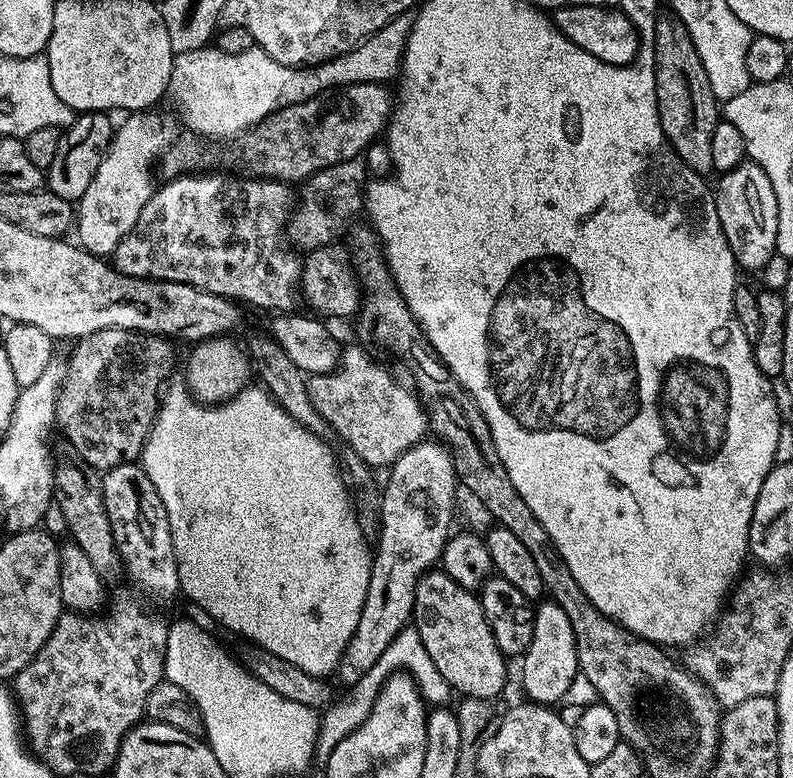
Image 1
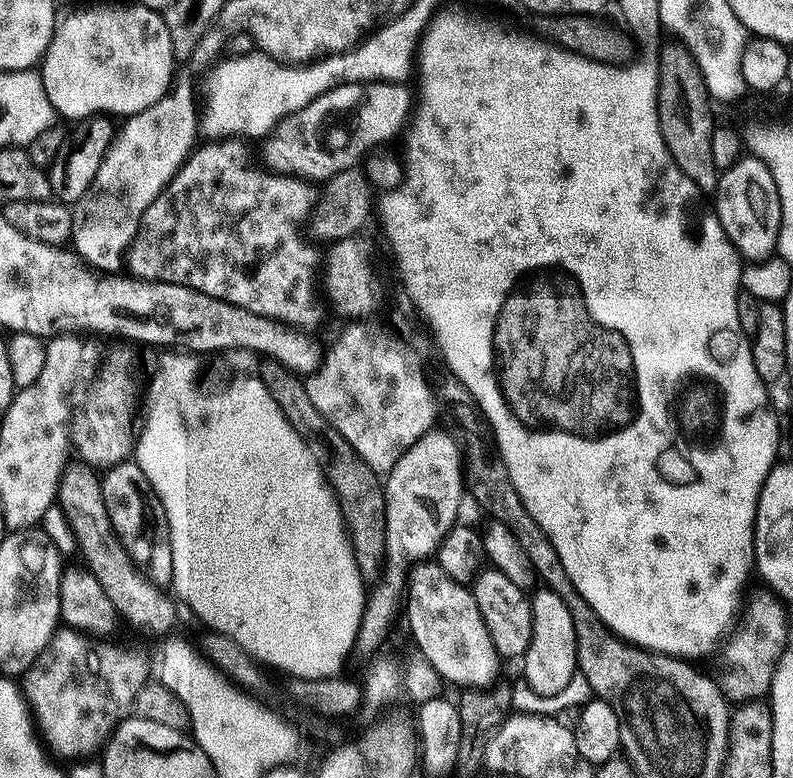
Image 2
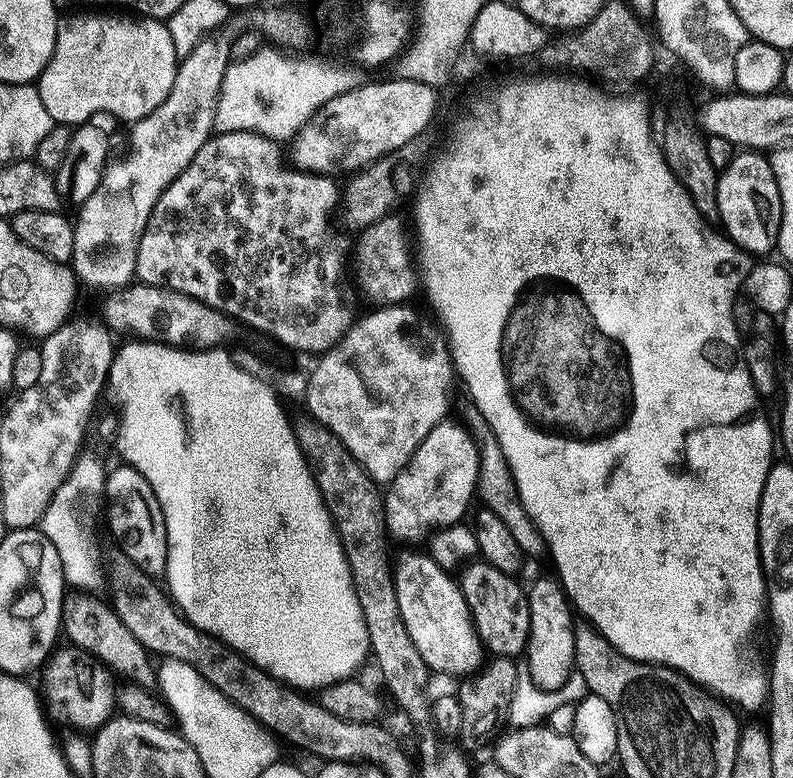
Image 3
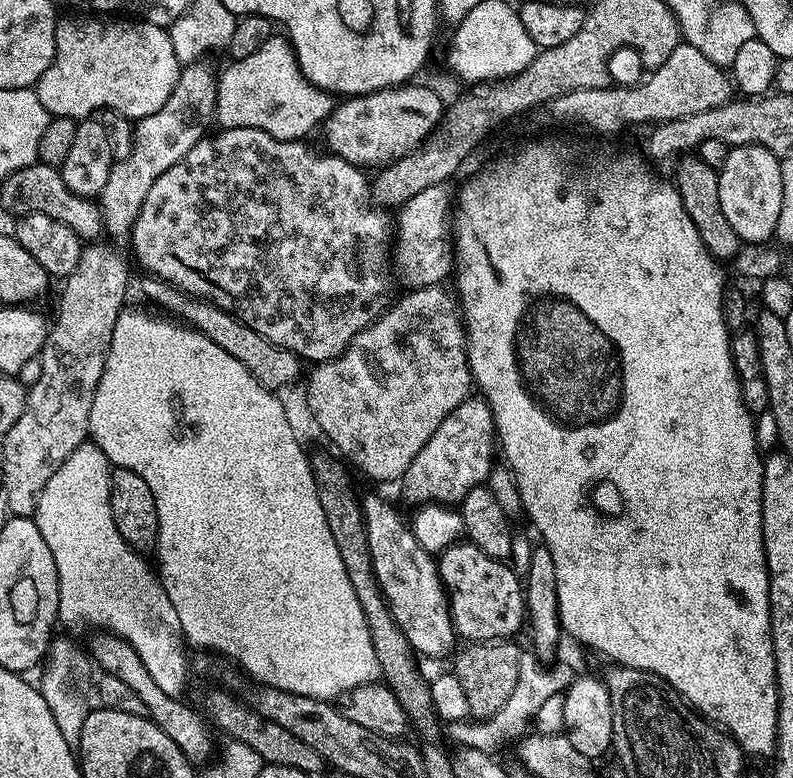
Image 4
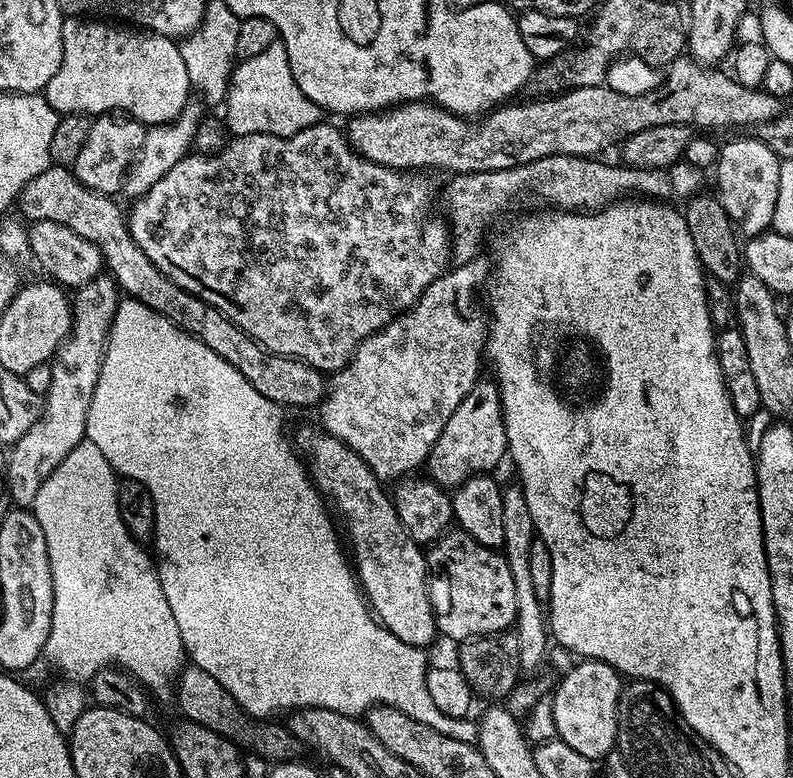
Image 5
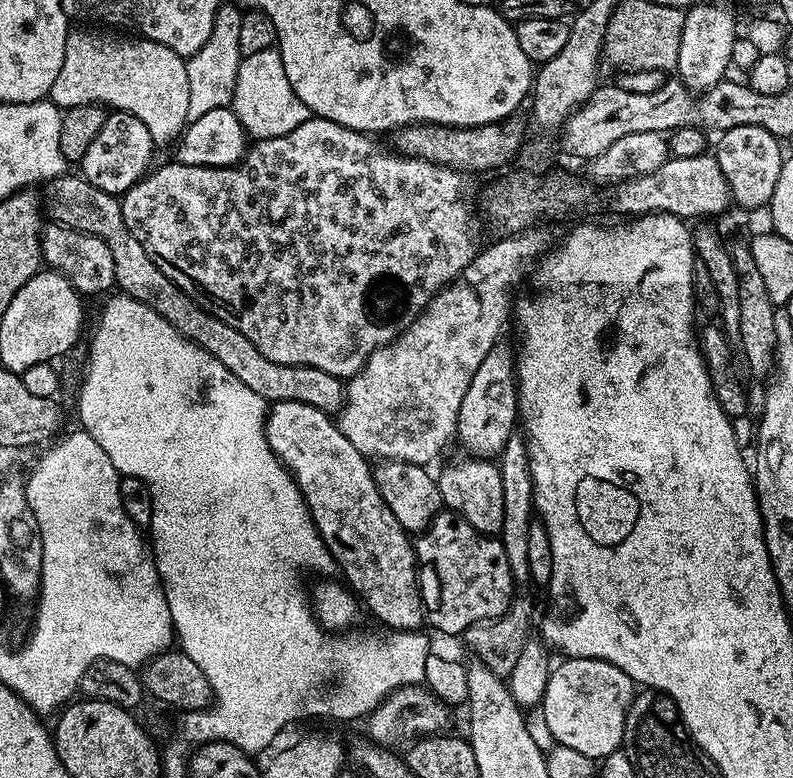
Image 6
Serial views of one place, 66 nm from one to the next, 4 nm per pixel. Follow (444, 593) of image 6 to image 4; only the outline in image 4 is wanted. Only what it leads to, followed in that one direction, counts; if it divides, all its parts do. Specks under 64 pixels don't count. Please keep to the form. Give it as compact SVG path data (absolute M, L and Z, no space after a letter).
M457 542L439 553L438 567L444 591L448 594L452 624L461 641L507 640L515 637L520 627L525 627L525 585L505 561L490 558L490 554L482 554L482 550L473 544Z

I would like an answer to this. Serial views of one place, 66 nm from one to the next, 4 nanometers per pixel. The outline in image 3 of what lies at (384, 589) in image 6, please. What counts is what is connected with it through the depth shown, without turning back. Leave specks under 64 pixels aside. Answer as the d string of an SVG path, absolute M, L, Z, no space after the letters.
M404 552L394 560L391 573L397 591L398 614L426 666L433 673L445 672L460 678L481 667L486 649L472 627L472 615L468 613L459 583L453 577L451 580L448 577L451 575L439 568L431 556L420 552Z

